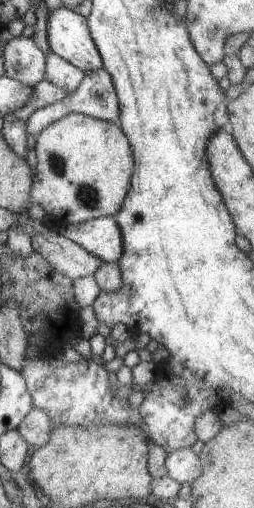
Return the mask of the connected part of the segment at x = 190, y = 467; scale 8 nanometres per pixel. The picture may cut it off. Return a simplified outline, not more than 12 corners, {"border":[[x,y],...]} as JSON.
{"border":[[193,448],[167,454],[166,471],[186,484],[200,478],[204,464]]}

